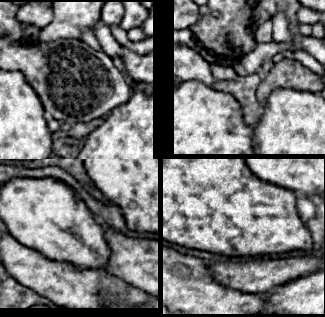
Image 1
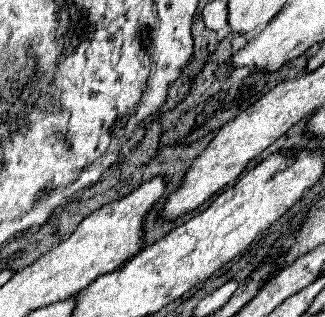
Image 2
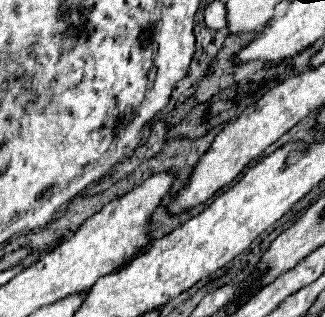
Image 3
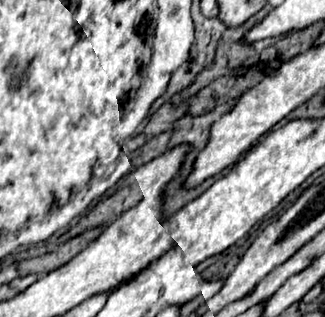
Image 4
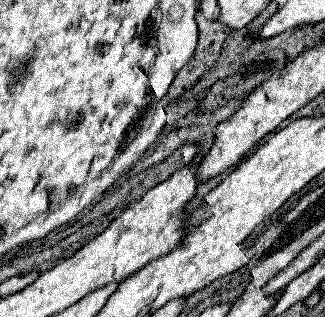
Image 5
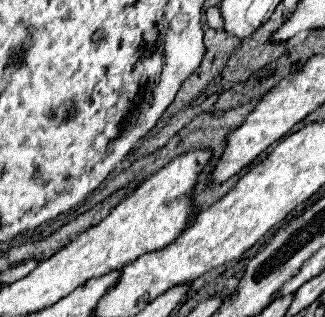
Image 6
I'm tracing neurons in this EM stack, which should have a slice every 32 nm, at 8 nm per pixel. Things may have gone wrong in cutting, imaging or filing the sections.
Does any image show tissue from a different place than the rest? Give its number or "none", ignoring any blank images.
1

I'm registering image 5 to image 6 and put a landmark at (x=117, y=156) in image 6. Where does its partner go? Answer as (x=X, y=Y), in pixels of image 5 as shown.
(x=122, y=165)

